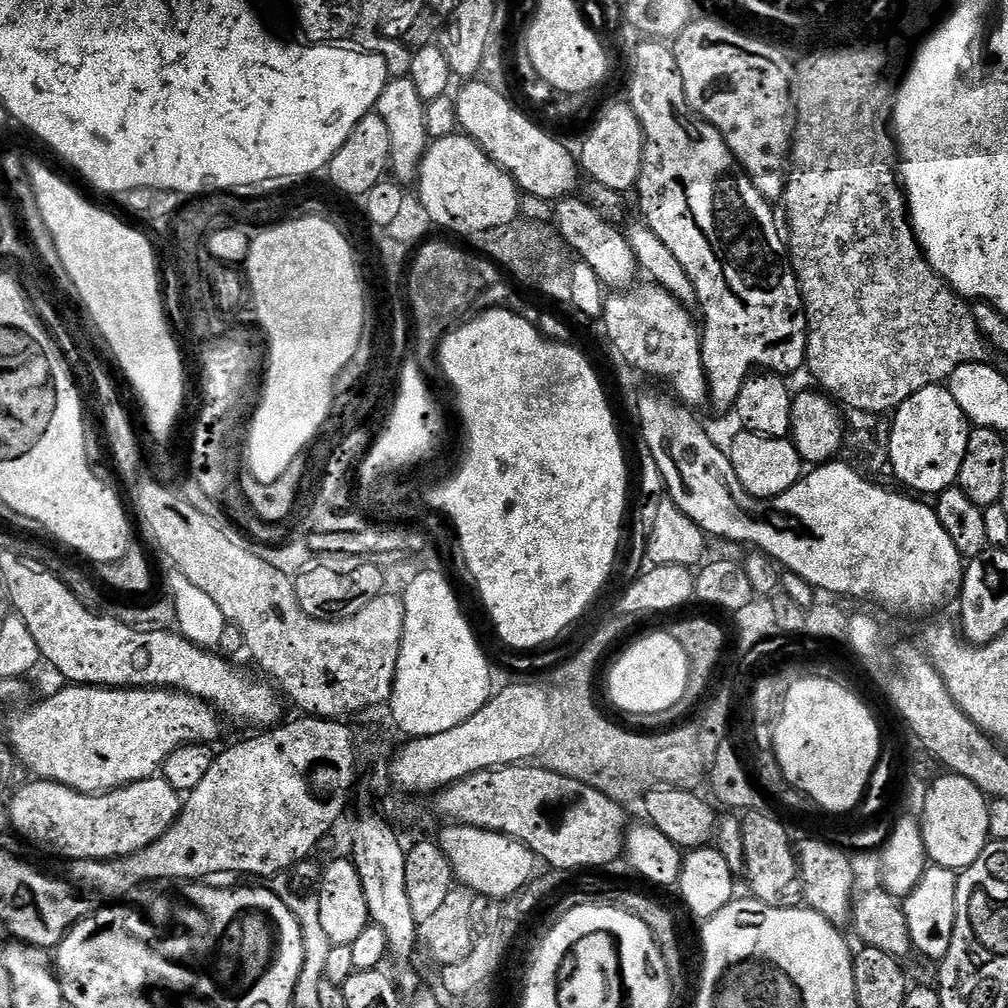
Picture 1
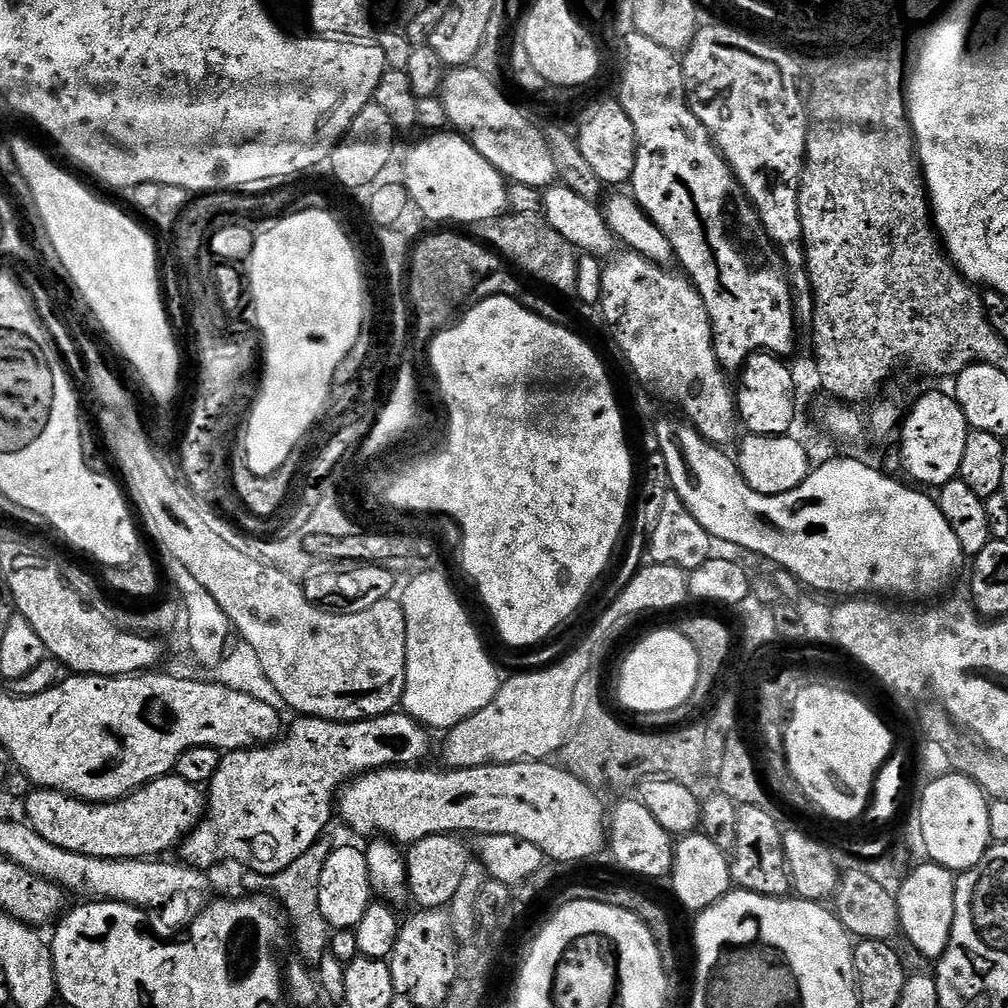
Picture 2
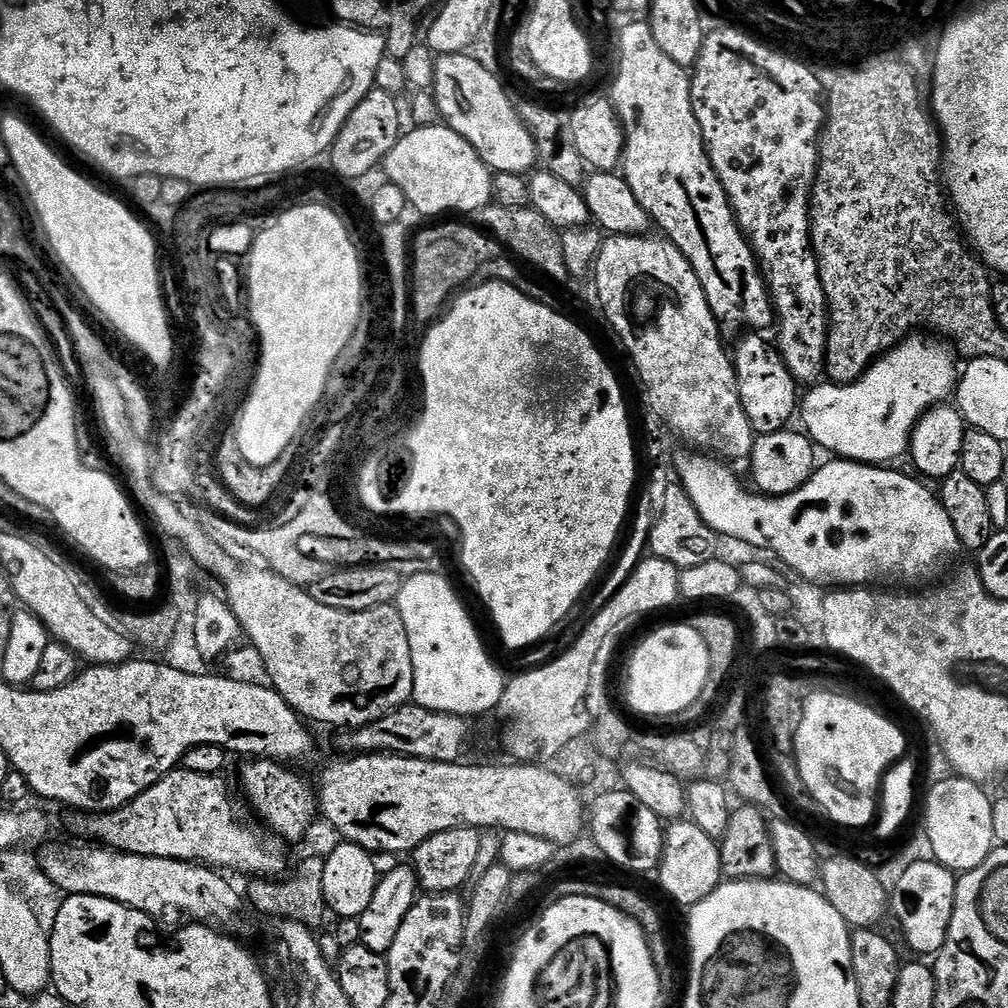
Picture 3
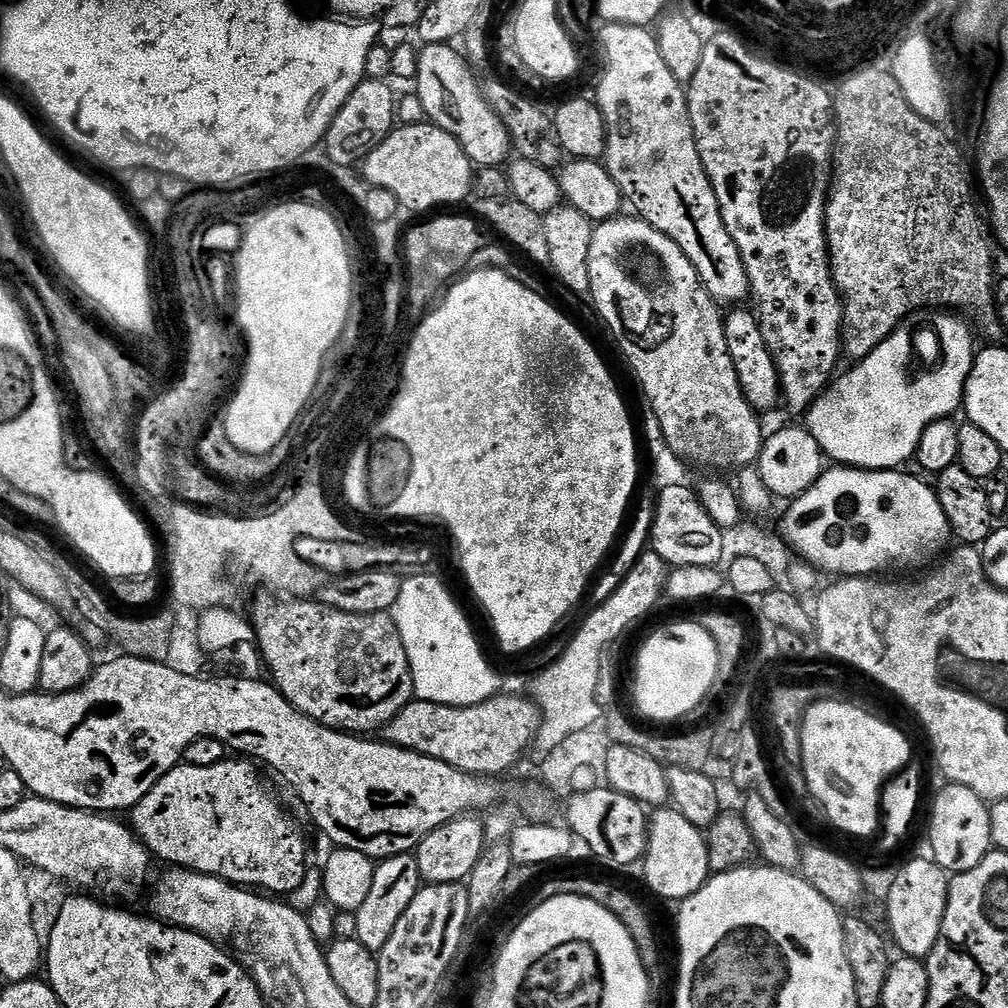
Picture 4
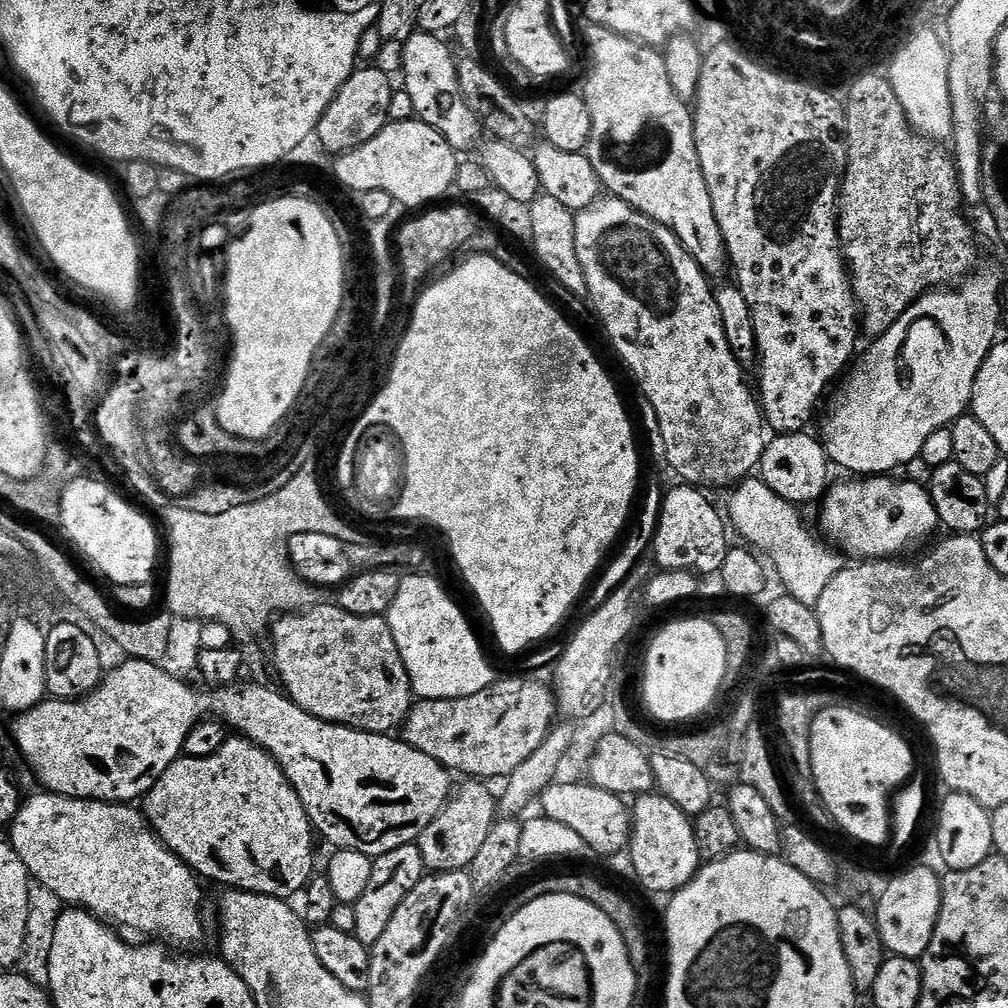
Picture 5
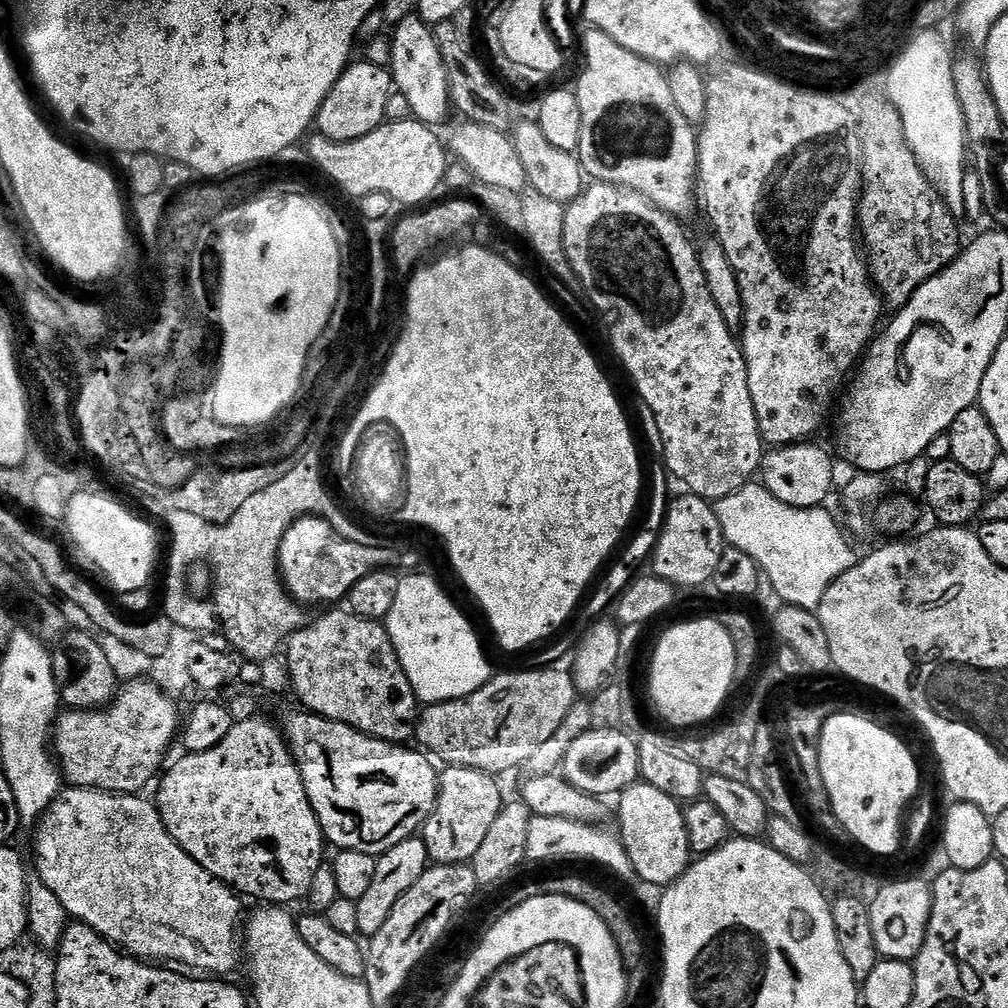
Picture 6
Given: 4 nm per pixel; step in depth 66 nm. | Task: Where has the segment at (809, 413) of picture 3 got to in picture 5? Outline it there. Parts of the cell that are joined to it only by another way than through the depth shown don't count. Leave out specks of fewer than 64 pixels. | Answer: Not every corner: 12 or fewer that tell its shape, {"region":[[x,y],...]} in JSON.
{"region":[[999,274],[933,290],[835,389],[824,453],[864,478],[969,411]]}

